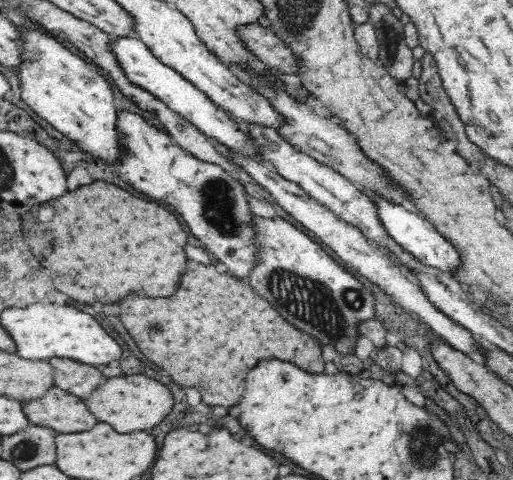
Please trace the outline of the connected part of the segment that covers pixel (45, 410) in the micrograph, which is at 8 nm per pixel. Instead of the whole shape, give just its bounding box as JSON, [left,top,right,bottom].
[22,388,96,434]

